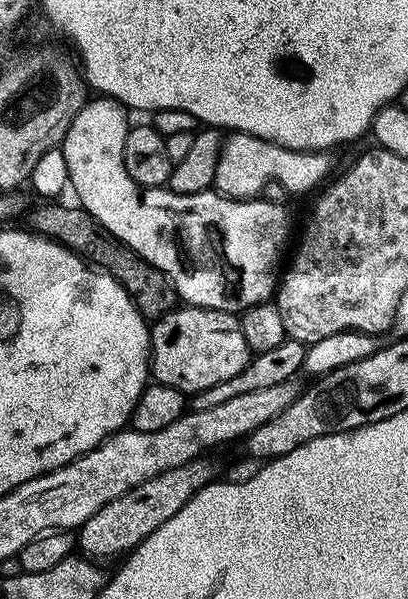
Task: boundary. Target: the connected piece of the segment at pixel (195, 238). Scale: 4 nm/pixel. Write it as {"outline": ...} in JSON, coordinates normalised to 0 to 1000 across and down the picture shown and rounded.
{"outline":[[[257,160],[223,162],[211,175],[196,180],[196,187],[186,187],[147,249],[157,254],[157,274],[167,274],[169,316],[181,317],[184,327],[191,329],[189,342],[211,356],[225,359],[287,404],[304,406],[316,417],[333,421],[353,434],[363,434],[363,441],[392,447],[392,454],[402,454],[407,462],[426,472],[426,481],[449,506],[471,511],[498,511],[512,518],[591,521],[608,516],[610,511],[664,503],[676,491],[676,466],[684,462],[686,439],[694,436],[691,416],[699,414],[701,402],[711,397],[711,364],[701,359],[699,347],[681,337],[650,337],[650,329],[642,327],[630,331],[561,331],[522,314],[478,324],[434,324],[414,314],[395,311],[338,311],[324,301],[324,294],[314,294],[314,280],[304,280],[304,260],[297,254],[304,247],[304,227],[321,214],[321,205],[309,204],[309,190],[314,192],[311,179],[301,177],[297,170],[284,170],[277,164]]]}

